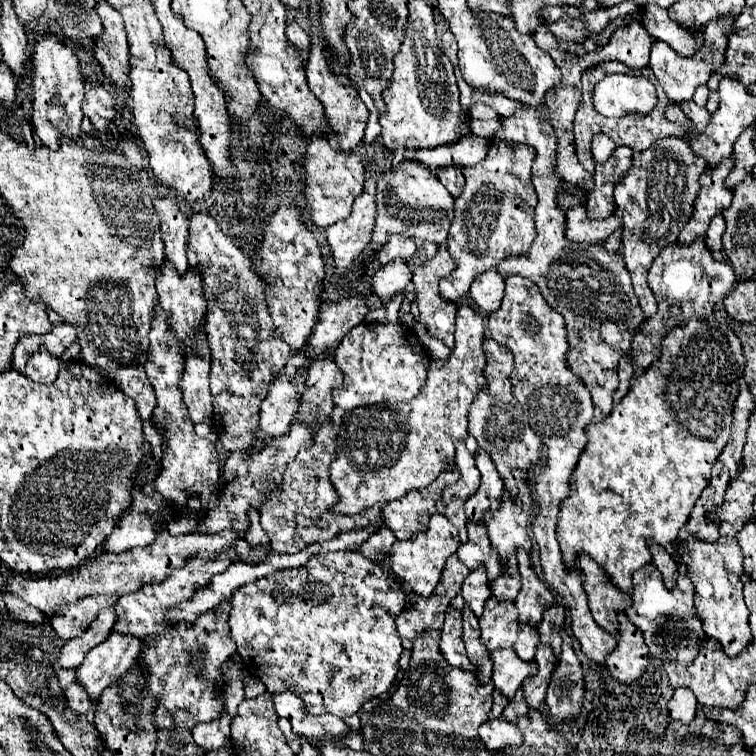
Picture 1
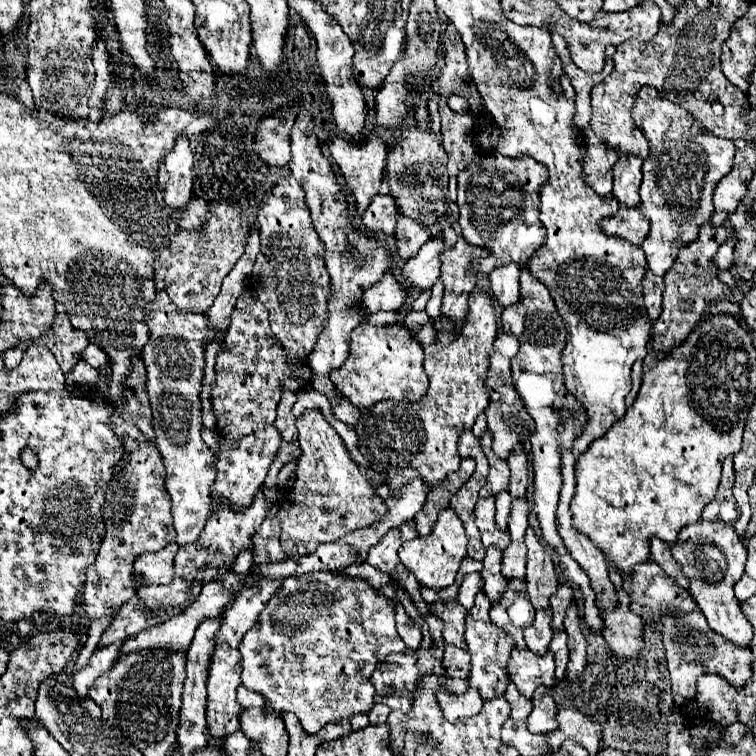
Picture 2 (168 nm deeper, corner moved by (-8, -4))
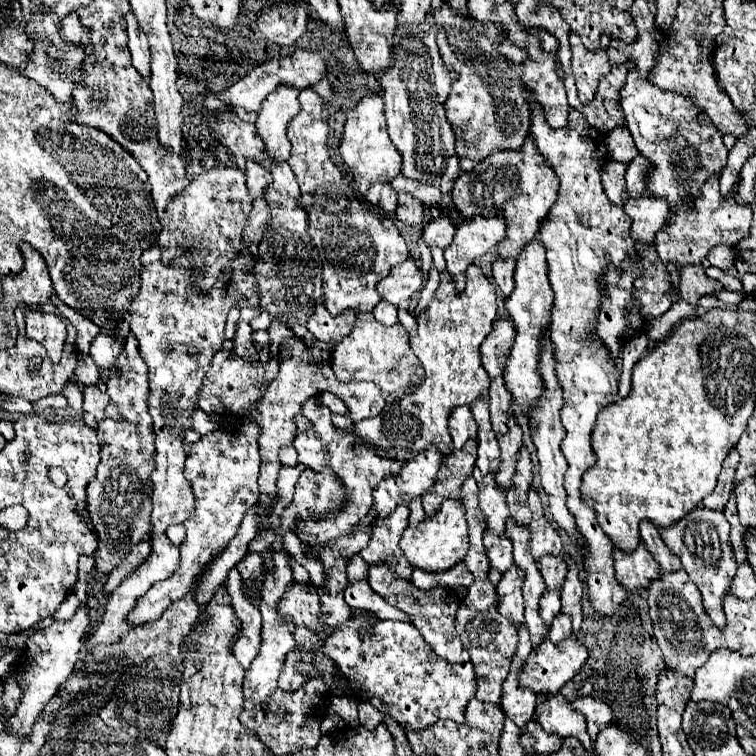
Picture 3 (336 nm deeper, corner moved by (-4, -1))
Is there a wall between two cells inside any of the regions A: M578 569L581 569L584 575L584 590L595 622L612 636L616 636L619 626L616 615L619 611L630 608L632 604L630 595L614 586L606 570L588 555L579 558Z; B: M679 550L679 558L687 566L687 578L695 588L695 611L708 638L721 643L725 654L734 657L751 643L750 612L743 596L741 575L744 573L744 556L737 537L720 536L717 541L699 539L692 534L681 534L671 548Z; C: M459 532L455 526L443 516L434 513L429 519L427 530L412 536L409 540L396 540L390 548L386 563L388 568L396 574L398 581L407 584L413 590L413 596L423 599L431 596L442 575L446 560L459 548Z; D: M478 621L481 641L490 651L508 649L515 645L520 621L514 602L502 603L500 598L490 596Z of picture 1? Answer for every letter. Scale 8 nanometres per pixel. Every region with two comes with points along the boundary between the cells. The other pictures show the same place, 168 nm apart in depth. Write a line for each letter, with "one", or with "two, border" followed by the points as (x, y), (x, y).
A: one
B: one
C: one
D: one

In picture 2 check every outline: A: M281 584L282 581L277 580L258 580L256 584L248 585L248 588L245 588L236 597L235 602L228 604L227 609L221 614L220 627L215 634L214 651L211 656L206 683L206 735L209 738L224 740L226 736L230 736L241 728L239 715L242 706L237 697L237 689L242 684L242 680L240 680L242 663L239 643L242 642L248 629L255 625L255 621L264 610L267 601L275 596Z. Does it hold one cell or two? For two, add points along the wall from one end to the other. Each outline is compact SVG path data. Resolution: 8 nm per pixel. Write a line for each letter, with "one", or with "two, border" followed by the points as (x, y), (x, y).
A: one

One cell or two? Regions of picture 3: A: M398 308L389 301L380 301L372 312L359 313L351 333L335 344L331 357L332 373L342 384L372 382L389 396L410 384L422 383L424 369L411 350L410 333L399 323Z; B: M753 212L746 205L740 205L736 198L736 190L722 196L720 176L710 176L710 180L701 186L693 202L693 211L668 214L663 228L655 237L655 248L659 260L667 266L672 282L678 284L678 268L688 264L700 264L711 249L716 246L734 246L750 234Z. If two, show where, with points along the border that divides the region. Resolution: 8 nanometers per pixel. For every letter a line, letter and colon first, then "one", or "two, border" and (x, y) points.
A: two, border (372, 311), (372, 314), (381, 323), (388, 325), (398, 323)
B: one

